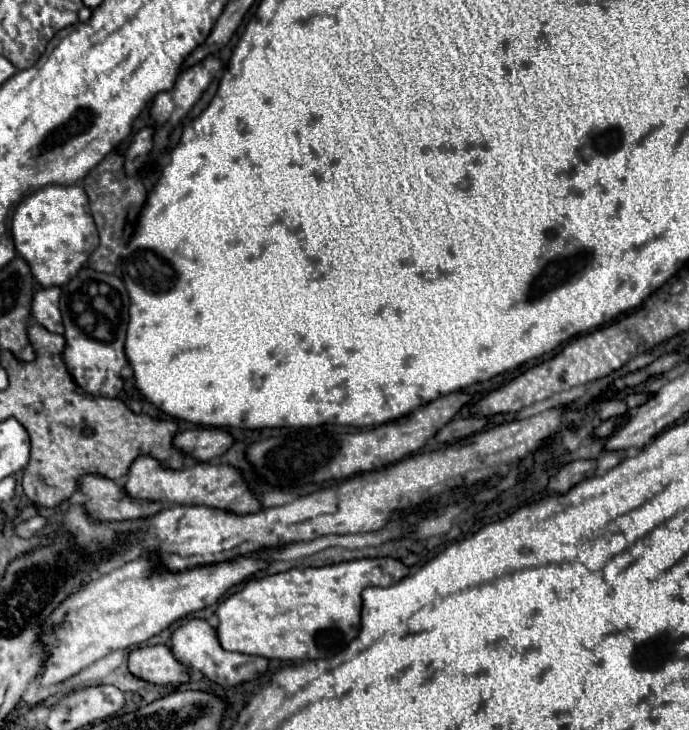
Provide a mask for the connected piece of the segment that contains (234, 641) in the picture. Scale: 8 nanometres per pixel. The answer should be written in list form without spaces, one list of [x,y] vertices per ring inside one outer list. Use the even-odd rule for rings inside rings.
[[[367,558],[367,560],[351,560],[339,562],[321,568],[291,568],[287,572],[271,574],[261,580],[249,580],[243,590],[231,594],[223,600],[215,616],[219,618],[217,624],[217,638],[221,646],[229,652],[241,654],[255,654],[263,658],[275,660],[315,660],[325,656],[335,656],[357,636],[357,628],[361,622],[361,592],[367,586],[389,586],[397,584],[397,580],[409,574],[407,566],[393,558]]]

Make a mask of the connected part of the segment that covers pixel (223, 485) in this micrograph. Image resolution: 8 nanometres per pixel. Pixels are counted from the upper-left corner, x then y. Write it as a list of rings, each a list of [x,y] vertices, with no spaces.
[[[139,456],[133,460],[127,472],[123,490],[133,500],[151,500],[151,502],[177,502],[185,506],[209,506],[227,510],[231,514],[251,514],[261,510],[259,500],[249,492],[241,474],[227,464],[195,464],[185,470],[169,470],[151,456]]]

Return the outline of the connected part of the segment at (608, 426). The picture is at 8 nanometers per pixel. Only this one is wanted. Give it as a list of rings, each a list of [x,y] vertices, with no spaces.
[[[613,416],[609,420],[603,420],[595,430],[593,430],[593,438],[607,438],[613,434],[615,426],[619,426],[623,422],[623,416]]]

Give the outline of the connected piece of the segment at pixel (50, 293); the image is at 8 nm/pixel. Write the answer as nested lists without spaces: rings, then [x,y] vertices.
[[[51,286],[37,290],[31,300],[31,316],[35,318],[35,322],[55,334],[63,334],[65,330],[59,314],[59,296],[61,296],[61,288]]]

